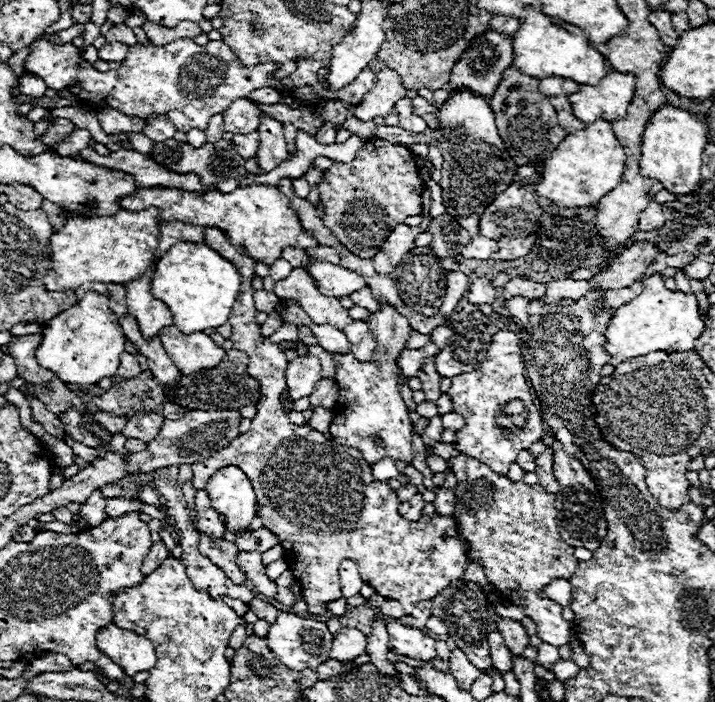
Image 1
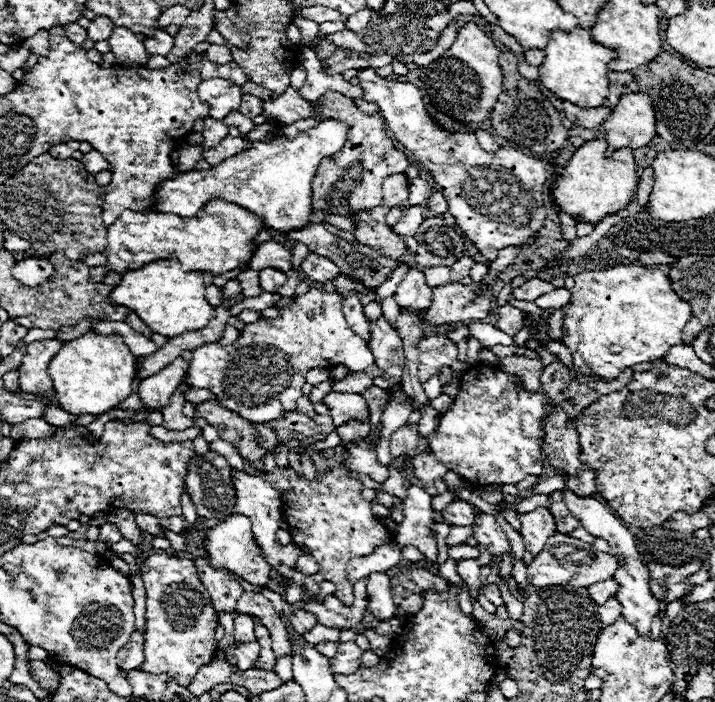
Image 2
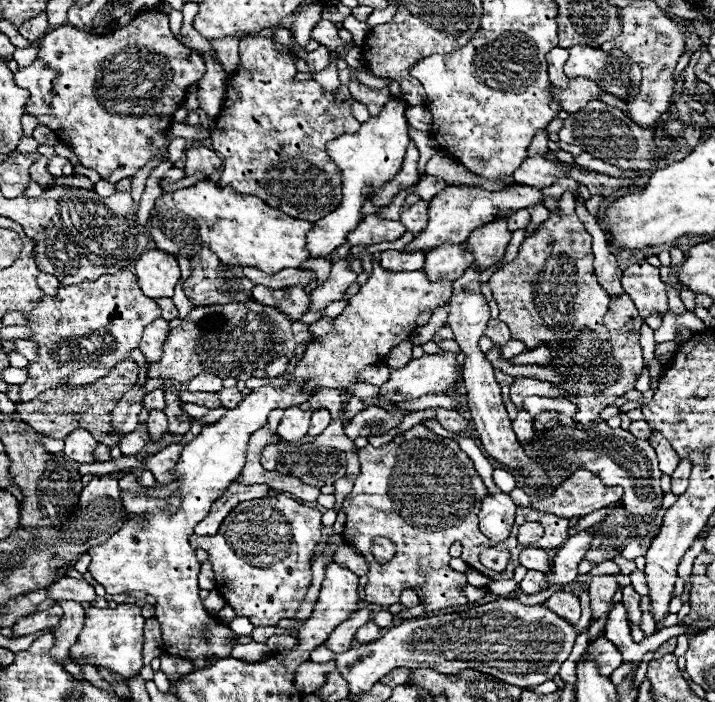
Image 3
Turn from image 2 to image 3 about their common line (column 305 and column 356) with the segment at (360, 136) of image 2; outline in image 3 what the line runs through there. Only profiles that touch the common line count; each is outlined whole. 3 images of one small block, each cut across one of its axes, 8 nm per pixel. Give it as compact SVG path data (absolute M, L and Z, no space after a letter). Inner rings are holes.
M246 36L240 40L240 62L238 62L238 68L236 72L230 76L230 80L226 82L226 94L224 94L224 102L222 102L222 110L218 114L218 122L216 122L216 128L212 130L212 148L220 154L220 158L224 158L224 170L222 170L222 176L220 176L220 186L232 186L236 192L242 192L242 194L252 194L252 196L258 196L262 198L266 204L286 212L288 216L296 216L296 218L302 218L302 220L308 220L308 222L316 222L320 220L322 216L330 214L342 200L342 186L340 186L340 170L338 166L328 158L326 154L326 142L332 140L332 138L338 138L342 134L348 134L348 132L356 132L360 128L360 122L350 114L350 104L352 100L346 100L344 104L338 104L334 102L332 98L332 92L326 92L322 90L316 80L296 80L296 62L294 62L296 54L292 50L282 50L278 52L276 46L274 46L274 36Z

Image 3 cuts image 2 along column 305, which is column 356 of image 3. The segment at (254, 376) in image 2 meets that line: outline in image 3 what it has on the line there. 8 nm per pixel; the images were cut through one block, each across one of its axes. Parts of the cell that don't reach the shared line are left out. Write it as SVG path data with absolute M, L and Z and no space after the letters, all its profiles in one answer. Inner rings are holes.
M370 256L370 262L372 276L368 282L348 300L344 312L334 318L332 330L320 336L316 342L308 344L286 386L260 386L252 390L252 394L248 394L236 408L230 408L224 418L206 426L190 444L184 446L174 468L174 480L180 482L180 486L170 494L180 496L180 508L170 512L170 496L154 498L150 494L134 496L130 492L122 492L120 496L124 510L128 512L128 520L124 520L124 526L106 542L88 550L92 556L88 570L92 572L94 580L106 588L108 594L142 590L156 598L154 616L160 622L166 652L170 656L192 660L196 670L206 668L206 660L212 656L228 658L232 644L226 644L224 640L234 636L234 632L204 612L202 600L198 596L200 562L196 560L196 550L192 550L188 538L194 534L196 524L208 514L212 502L218 500L226 492L228 484L232 484L240 474L240 468L244 466L246 444L252 432L260 430L266 424L268 414L276 408L298 406L316 412L316 408L310 406L310 398L316 390L330 388L350 394L348 386L358 384L356 376L364 368L380 364L394 346L412 334L420 312L434 312L452 296L452 282L446 278L432 282L424 270L386 272L374 256Z

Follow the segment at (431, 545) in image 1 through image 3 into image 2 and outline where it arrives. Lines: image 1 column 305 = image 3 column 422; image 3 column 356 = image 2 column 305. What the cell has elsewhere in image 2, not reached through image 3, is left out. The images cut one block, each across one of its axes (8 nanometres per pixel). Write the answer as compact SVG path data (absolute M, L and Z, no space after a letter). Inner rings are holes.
M322 452L312 456L312 462L316 466L318 476L314 480L308 480L306 476L298 476L294 468L274 468L272 472L260 470L260 476L268 480L278 492L284 492L280 496L282 500L282 514L286 522L296 528L290 530L292 542L302 548L304 552L310 552L314 560L320 566L320 574L324 580L330 580L338 586L334 596L342 600L346 606L352 606L354 602L354 592L352 584L346 578L346 562L356 556L372 554L380 544L392 542L394 536L382 524L374 514L372 514L372 504L362 498L364 484L356 478L350 476L350 472L338 462L338 460L326 460ZM340 588L350 588L350 590L340 590Z

